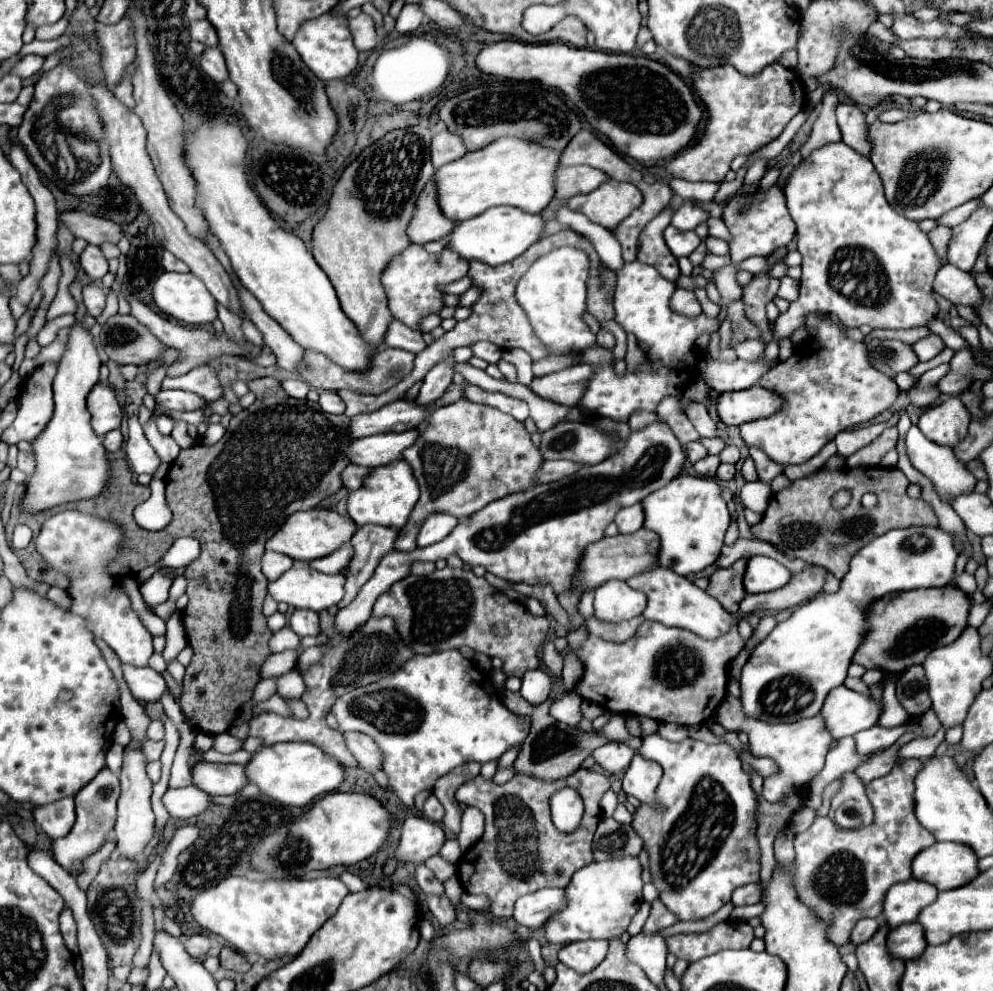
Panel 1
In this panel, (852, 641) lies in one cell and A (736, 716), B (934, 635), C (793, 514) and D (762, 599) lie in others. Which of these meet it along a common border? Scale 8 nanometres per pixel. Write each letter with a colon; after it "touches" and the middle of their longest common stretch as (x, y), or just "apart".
A: touches (771, 722)
B: touches (884, 597)
C: touches (883, 534)
D: touches (808, 599)

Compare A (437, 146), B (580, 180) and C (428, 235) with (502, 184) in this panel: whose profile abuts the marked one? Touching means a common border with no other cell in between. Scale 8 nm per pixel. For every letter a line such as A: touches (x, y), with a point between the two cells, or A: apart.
A: touches (454, 160)
B: touches (555, 181)
C: touches (440, 205)

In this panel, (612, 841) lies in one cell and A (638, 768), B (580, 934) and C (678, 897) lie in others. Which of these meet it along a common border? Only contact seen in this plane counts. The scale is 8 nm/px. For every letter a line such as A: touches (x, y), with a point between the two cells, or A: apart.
A: apart
B: touches (616, 858)
C: touches (637, 835)

